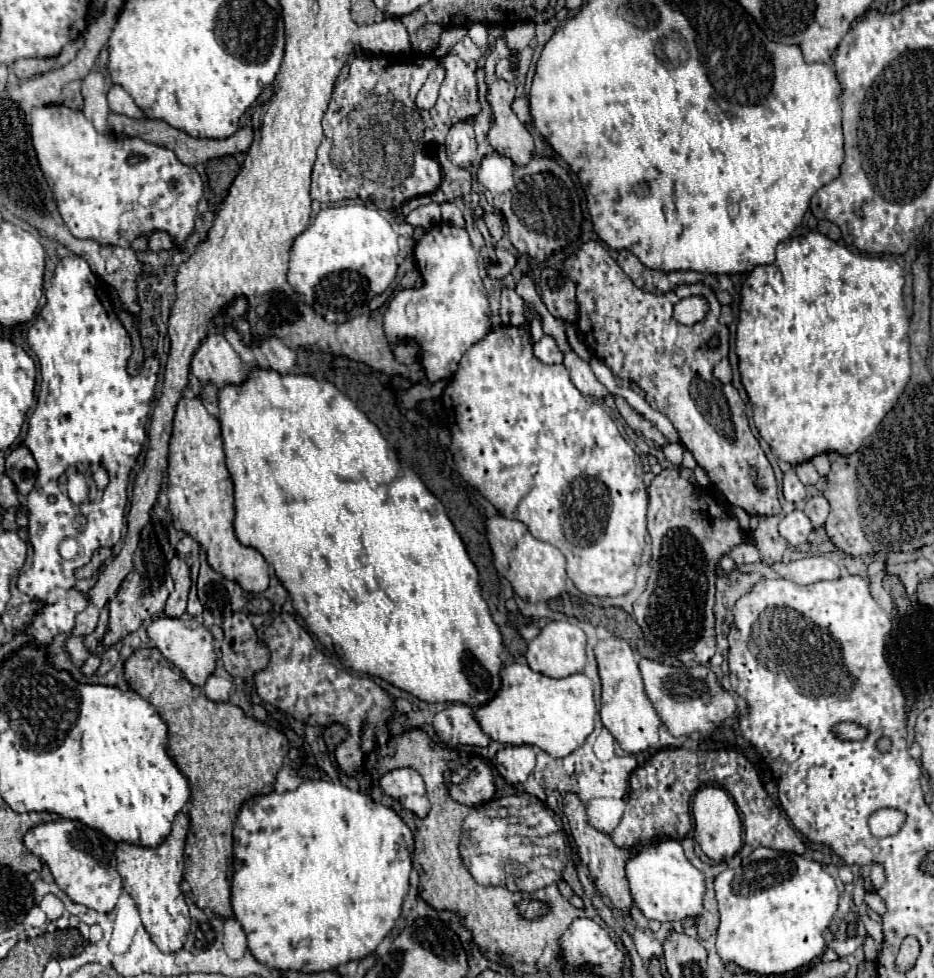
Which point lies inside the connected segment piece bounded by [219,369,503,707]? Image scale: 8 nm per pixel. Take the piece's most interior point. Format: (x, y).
(373, 564)

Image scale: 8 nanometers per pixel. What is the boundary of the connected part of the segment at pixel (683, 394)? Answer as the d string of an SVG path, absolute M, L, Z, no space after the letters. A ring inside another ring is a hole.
M599 241L583 243L575 253L571 253L563 261L563 271L577 287L577 333L583 343L595 353L603 363L619 377L619 371L629 371L629 379L637 383L645 391L647 403L661 411L681 435L681 443L693 453L695 461L707 471L711 483L723 491L729 503L743 507L749 515L779 515L781 505L777 499L777 481L767 461L759 441L749 429L745 417L745 405L739 391L731 383L721 383L713 377L713 367L721 361L721 351L729 351L729 329L719 323L721 305L709 285L695 283L695 285L681 285L671 293L653 295L637 289L633 281L621 271L617 261L609 255L609 251ZM689 295L701 295L709 301L709 313L703 321L685 327L673 319L673 305ZM585 327L591 327L591 333L585 333Z

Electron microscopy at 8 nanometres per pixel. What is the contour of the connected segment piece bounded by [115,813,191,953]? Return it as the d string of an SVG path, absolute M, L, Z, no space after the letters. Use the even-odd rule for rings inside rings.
M179 813L173 819L173 829L169 837L155 849L139 847L129 843L117 843L115 857L117 857L117 871L123 879L123 889L135 899L137 911L141 915L145 931L151 935L151 941L163 953L179 951L189 933L189 911L185 905L185 897L181 893L181 877L183 877L183 845L189 829L189 817Z

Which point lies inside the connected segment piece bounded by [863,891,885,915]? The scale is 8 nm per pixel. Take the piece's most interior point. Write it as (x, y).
(873, 900)

